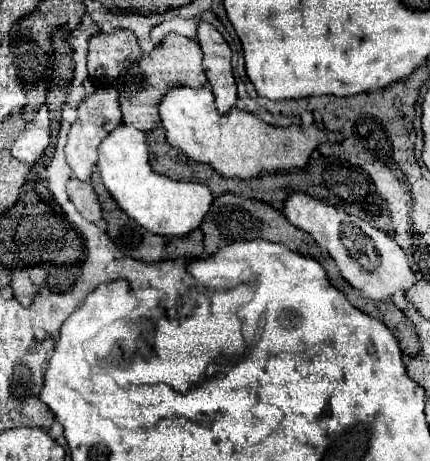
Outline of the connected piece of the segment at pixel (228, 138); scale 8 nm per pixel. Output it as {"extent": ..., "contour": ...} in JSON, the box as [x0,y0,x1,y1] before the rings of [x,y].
{"extent":[159,86,341,180],"contour":[[[189,86],[171,88],[159,104],[161,124],[165,128],[171,146],[185,152],[193,162],[203,162],[213,166],[221,176],[237,176],[241,180],[257,178],[261,172],[279,172],[291,168],[305,168],[309,164],[311,152],[323,142],[341,142],[339,132],[325,132],[317,126],[301,128],[287,126],[277,128],[265,124],[261,118],[233,108],[227,116],[219,116],[209,88],[193,90]]]}

